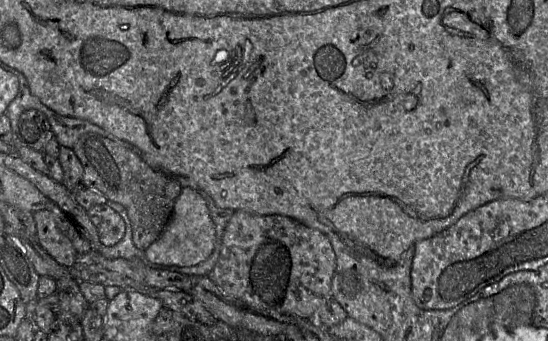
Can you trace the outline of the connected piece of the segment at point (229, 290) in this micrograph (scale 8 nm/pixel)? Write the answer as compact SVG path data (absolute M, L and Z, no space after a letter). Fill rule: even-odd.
M234 211L222 237L217 263L208 277L226 296L237 299L249 309L258 312L279 312L302 318L315 316L320 305L331 295L336 256L328 237L283 215L255 215Z

